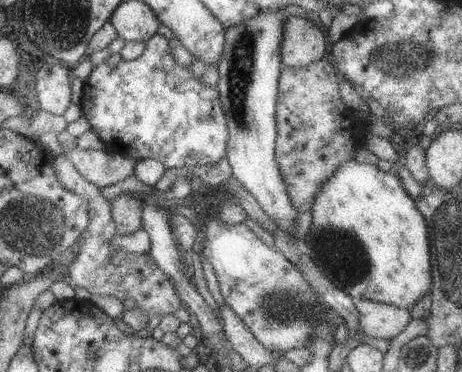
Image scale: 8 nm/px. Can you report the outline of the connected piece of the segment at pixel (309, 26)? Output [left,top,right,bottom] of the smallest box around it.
[281,16,325,68]

